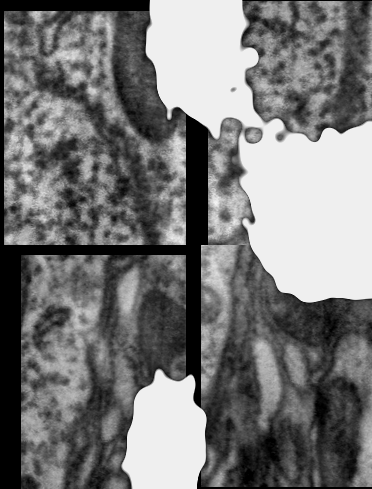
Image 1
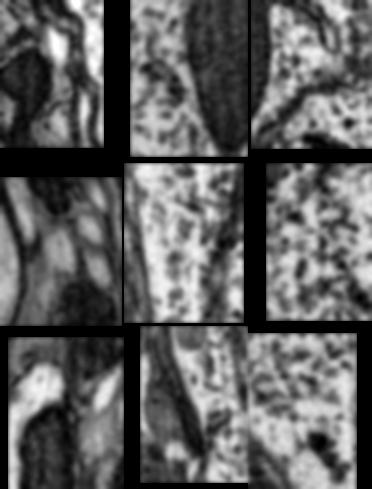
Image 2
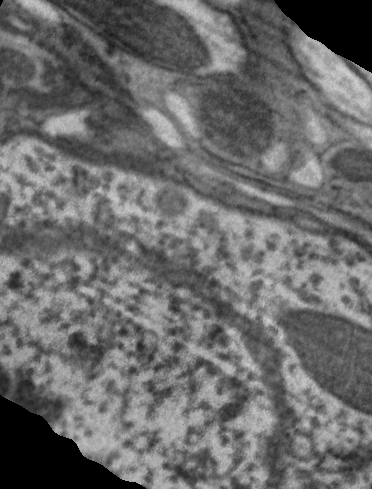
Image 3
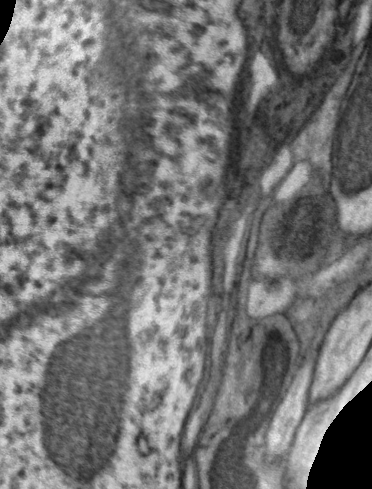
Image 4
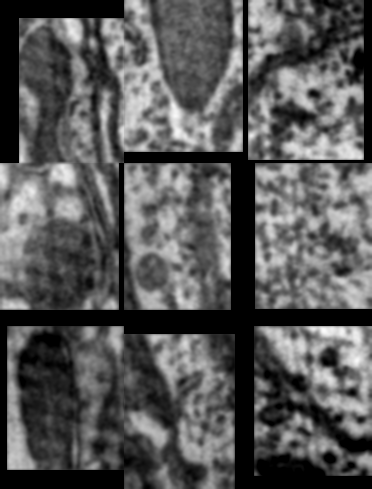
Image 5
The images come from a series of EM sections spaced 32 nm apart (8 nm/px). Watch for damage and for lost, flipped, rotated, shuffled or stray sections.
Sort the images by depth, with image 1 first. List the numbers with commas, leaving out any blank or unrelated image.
1, 2, 5, 3, 4

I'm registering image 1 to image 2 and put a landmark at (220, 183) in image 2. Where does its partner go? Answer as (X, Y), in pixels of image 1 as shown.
(154, 170)

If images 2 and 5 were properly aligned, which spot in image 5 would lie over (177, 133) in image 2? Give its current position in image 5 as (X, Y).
(140, 90)

